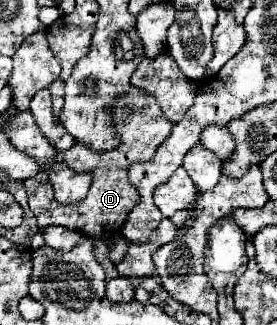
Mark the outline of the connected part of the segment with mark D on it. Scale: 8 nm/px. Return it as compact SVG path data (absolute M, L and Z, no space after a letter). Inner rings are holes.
M132 86L128 94L116 100L116 106L112 108L112 116L114 116L114 128L122 140L118 148L110 152L92 152L90 148L76 144L70 150L60 152L60 162L64 162L66 166L72 166L72 170L76 172L88 170L92 174L92 186L84 202L72 202L72 204L56 202L52 184L44 168L38 172L36 178L24 180L24 186L28 192L28 204L34 216L38 218L40 228L46 228L50 224L64 226L68 230L78 230L88 238L100 238L100 240L110 240L122 232L122 226L130 210L140 202L140 192L130 182L128 168L134 162L146 162L156 154L158 146L170 136L172 122L164 118L164 114L160 112L160 106L150 94L146 94L144 90L132 88Z

